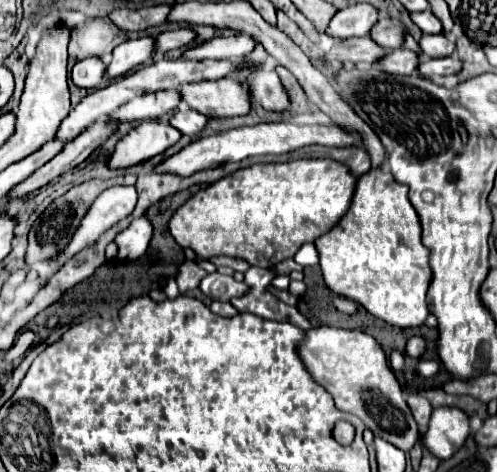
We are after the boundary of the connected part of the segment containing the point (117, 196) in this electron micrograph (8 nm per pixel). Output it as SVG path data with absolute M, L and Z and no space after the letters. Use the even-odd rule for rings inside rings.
M134 185L110 187L102 195L98 195L98 199L92 203L88 213L82 217L78 231L72 235L70 243L54 257L54 261L64 263L66 259L74 257L82 249L96 245L102 233L106 233L112 225L126 219L134 211L136 199L138 195L136 195Z

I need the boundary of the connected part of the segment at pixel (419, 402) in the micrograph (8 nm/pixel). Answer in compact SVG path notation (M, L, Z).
M410 393L408 405L410 405L410 409L412 409L412 415L414 415L414 419L416 419L420 431L424 431L426 425L428 425L428 421L430 421L430 413L432 413L430 401L428 401L426 397L418 395L418 393Z

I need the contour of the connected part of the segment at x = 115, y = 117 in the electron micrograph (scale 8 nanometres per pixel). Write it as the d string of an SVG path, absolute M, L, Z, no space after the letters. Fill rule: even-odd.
M178 91L146 93L118 107L114 113L108 115L108 121L110 123L132 123L132 121L142 121L142 119L160 119L160 117L170 115L178 107L178 103L180 103Z

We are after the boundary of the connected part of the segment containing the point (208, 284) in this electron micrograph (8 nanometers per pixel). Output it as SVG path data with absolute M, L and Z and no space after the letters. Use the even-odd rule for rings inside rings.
M212 273L208 277L202 279L200 283L200 289L210 295L212 299L218 299L218 301L230 301L232 297L240 297L248 291L248 285L246 283L238 283L234 281L232 277L226 277L226 275L220 275L220 273Z

